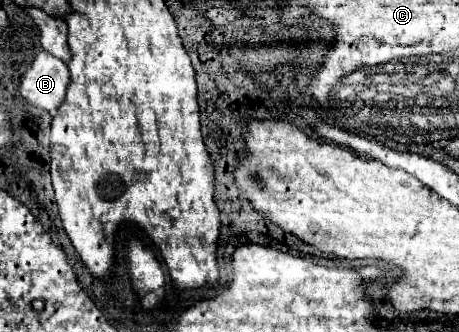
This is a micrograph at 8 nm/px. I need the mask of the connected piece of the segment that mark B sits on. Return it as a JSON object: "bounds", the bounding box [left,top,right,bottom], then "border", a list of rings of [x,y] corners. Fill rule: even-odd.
{"bounds":[20,51,70,113],"border":[[[40,51],[34,63],[26,69],[20,79],[20,95],[34,107],[56,113],[58,105],[66,97],[66,87],[70,85],[70,71],[64,61]]]}

